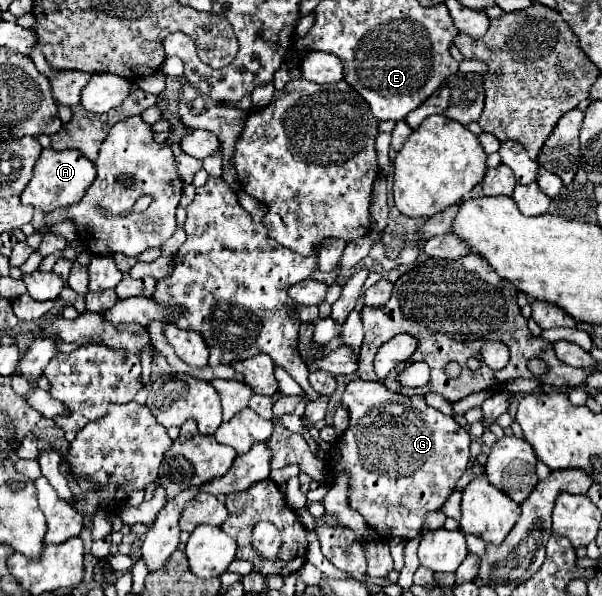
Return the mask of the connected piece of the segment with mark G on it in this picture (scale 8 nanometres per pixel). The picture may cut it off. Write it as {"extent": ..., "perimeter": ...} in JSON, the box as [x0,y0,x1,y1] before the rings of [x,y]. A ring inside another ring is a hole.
{"extent":[328,378,470,540],"perimeter":[[[358,378],[358,380],[348,382],[348,386],[346,386],[346,390],[344,390],[344,394],[342,394],[342,406],[348,410],[350,422],[348,422],[348,428],[344,430],[344,434],[338,436],[336,442],[334,442],[334,448],[336,448],[338,452],[336,452],[334,460],[328,463],[331,473],[334,477],[340,476],[340,474],[346,474],[346,476],[348,476],[348,504],[350,504],[350,508],[356,510],[356,512],[360,512],[360,514],[364,516],[366,524],[368,524],[370,528],[374,528],[374,530],[380,534],[382,540],[392,540],[392,538],[412,540],[414,536],[418,536],[418,534],[422,532],[422,524],[424,524],[426,514],[432,512],[432,510],[440,510],[440,508],[442,508],[442,504],[448,500],[452,488],[456,486],[456,480],[466,472],[466,466],[468,466],[468,462],[470,462],[470,434],[468,434],[468,430],[466,430],[464,426],[460,426],[452,416],[446,416],[446,414],[438,412],[436,408],[428,406],[428,404],[424,402],[424,396],[404,396],[404,394],[392,392],[392,390],[388,390],[388,388],[384,386],[382,380],[366,382],[366,380],[360,380],[360,378]],[[388,418],[392,418],[392,420],[394,420],[394,418],[404,418],[404,422],[394,422],[394,424],[402,424],[402,430],[390,430],[390,432],[388,432],[388,428],[386,428],[386,420],[388,420]]]}

